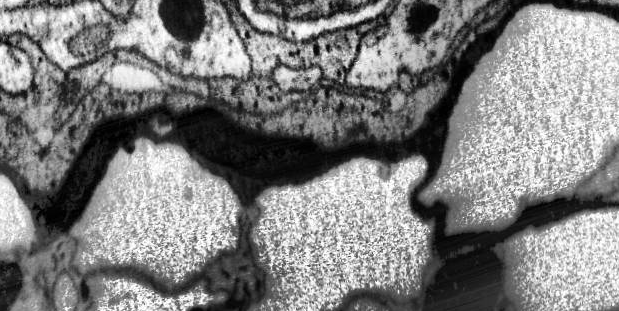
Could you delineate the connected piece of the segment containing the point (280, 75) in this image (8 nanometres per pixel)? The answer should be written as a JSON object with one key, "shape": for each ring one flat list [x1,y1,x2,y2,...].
{"shape":[[279,64,273,68,271,72,271,80,283,90,283,92,293,92,297,90,297,70,285,66,285,64]]}

